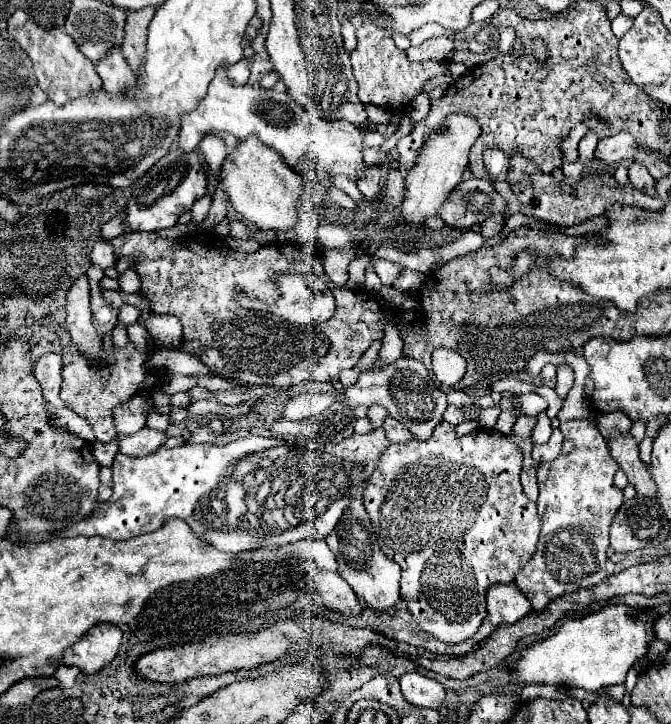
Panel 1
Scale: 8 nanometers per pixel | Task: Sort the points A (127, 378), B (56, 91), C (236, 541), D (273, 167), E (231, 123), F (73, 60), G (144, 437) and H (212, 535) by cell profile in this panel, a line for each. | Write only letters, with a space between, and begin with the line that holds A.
A
B F
C H
D
E
G

